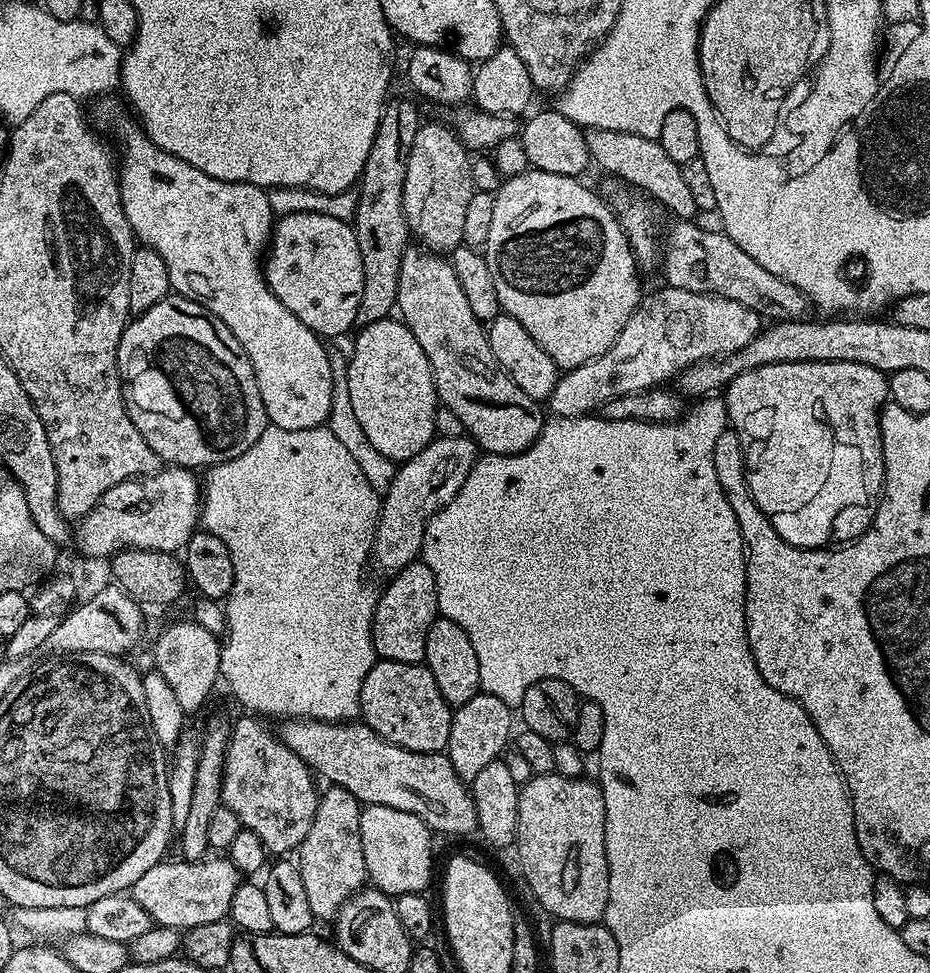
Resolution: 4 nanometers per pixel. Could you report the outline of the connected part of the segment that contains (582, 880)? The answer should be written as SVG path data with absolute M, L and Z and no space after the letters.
M555 774L533 775L529 784L523 785L518 798L518 826L516 827L515 851L520 851L520 868L524 871L524 880L528 883L527 891L542 904L550 915L557 921L569 920L579 924L599 924L604 919L608 891L610 890L610 878L608 877L608 863L606 862L606 842L604 841L604 827L606 826L606 806L602 798L602 790L599 783L588 781L588 778L575 776L558 776Z

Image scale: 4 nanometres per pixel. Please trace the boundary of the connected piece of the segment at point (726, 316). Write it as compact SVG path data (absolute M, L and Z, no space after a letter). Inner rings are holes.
M664 286L653 296L645 295L639 306L630 314L630 322L622 334L598 358L577 368L567 369L554 386L552 395L546 401L546 408L552 416L586 416L603 409L606 402L631 392L647 392L660 386L663 380L671 381L691 364L704 360L715 360L742 350L762 330L762 317L753 308L742 306L742 302L727 300L721 296L707 296L704 292L691 292L671 286Z

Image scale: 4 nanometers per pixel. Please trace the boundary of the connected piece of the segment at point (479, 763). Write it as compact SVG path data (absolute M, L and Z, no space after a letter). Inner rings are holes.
M481 691L453 711L446 755L461 780L472 781L485 766L490 766L490 762L497 760L509 747L510 737L513 735L512 716L514 720L513 709L506 702L502 702L502 698L494 698L494 694Z

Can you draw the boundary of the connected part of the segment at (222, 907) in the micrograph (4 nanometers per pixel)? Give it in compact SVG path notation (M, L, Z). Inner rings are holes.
M227 858L212 859L155 864L132 884L130 895L150 914L153 925L161 928L187 930L225 919L231 913L234 890L238 890L242 882L242 873Z

